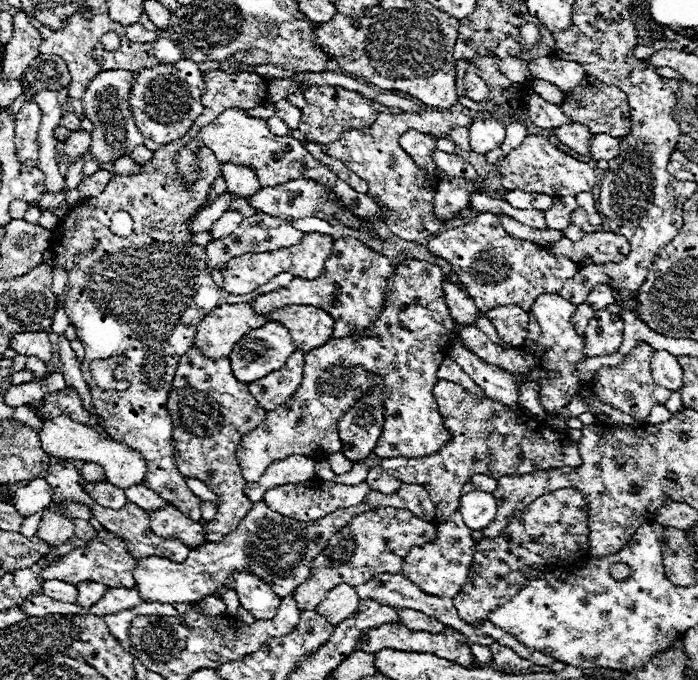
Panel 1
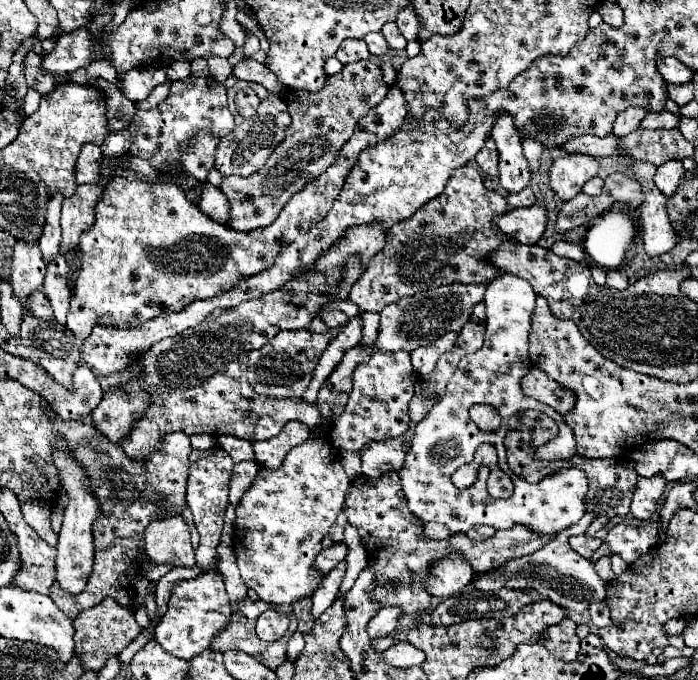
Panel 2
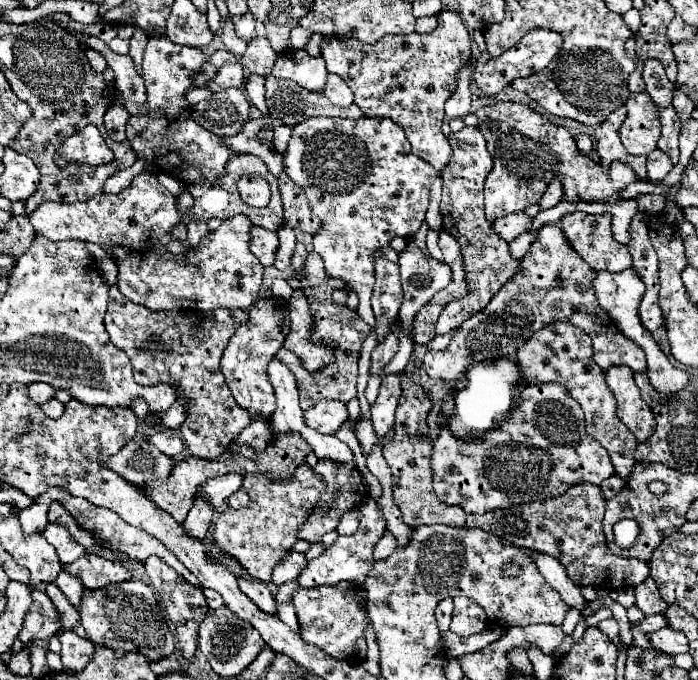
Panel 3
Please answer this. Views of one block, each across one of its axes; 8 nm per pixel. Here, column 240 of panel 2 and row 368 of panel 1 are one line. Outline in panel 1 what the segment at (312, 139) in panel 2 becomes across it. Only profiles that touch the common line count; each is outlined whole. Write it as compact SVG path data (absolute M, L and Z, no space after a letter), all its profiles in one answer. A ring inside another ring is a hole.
M194 346L178 362L166 408L174 426L172 444L176 448L178 470L184 476L202 480L220 500L216 518L206 526L206 542L218 542L252 508L244 494L244 478L236 464L236 450L238 440L264 420L266 410L248 392L246 384L234 378L228 358L210 360Z

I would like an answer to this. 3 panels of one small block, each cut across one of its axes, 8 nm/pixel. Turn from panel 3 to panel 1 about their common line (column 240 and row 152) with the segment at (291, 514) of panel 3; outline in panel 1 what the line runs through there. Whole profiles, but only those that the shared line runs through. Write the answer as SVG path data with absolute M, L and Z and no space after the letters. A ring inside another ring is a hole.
M534 134L528 136L522 146L508 152L508 156L498 160L494 166L502 180L502 188L506 190L538 192L538 194L548 194L552 198L562 198L570 194L576 196L578 192L592 192L596 184L596 170L568 156L548 136L534 136Z

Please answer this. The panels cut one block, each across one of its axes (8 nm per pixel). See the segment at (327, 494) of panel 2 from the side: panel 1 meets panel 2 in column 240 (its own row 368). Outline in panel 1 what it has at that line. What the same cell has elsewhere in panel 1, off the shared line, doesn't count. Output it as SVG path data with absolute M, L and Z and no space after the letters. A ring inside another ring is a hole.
M542 294L536 298L532 312L542 328L542 334L538 338L538 344L534 344L536 348L510 348L504 350L500 346L496 346L478 326L468 326L466 330L462 330L462 340L466 340L464 344L474 350L474 354L488 362L498 366L500 370L506 370L508 374L514 376L514 380L520 384L534 380L540 386L540 402L542 408L546 412L554 412L560 408L566 408L570 404L570 400L580 392L582 384L578 380L578 376L574 374L574 364L586 360L588 356L584 354L584 346L586 340L584 336L580 336L572 324L572 316L576 314L576 306L570 304L568 300L564 300L558 294Z

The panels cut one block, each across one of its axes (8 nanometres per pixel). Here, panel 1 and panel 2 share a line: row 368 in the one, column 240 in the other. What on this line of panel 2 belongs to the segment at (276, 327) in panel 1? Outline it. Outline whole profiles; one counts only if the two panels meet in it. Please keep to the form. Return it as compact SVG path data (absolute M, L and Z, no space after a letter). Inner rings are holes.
M394 84L386 98L358 120L352 138L338 152L334 164L306 184L304 190L296 192L270 226L246 234L238 234L202 214L192 202L186 202L178 186L150 184L158 170L146 160L132 156L128 168L114 170L114 178L98 200L94 226L80 238L82 268L72 290L66 326L80 340L96 324L138 326L158 314L178 312L196 298L210 298L242 278L242 274L266 270L282 246L288 246L298 234L326 218L358 154L366 146L374 146L394 134L406 114L404 94Z

